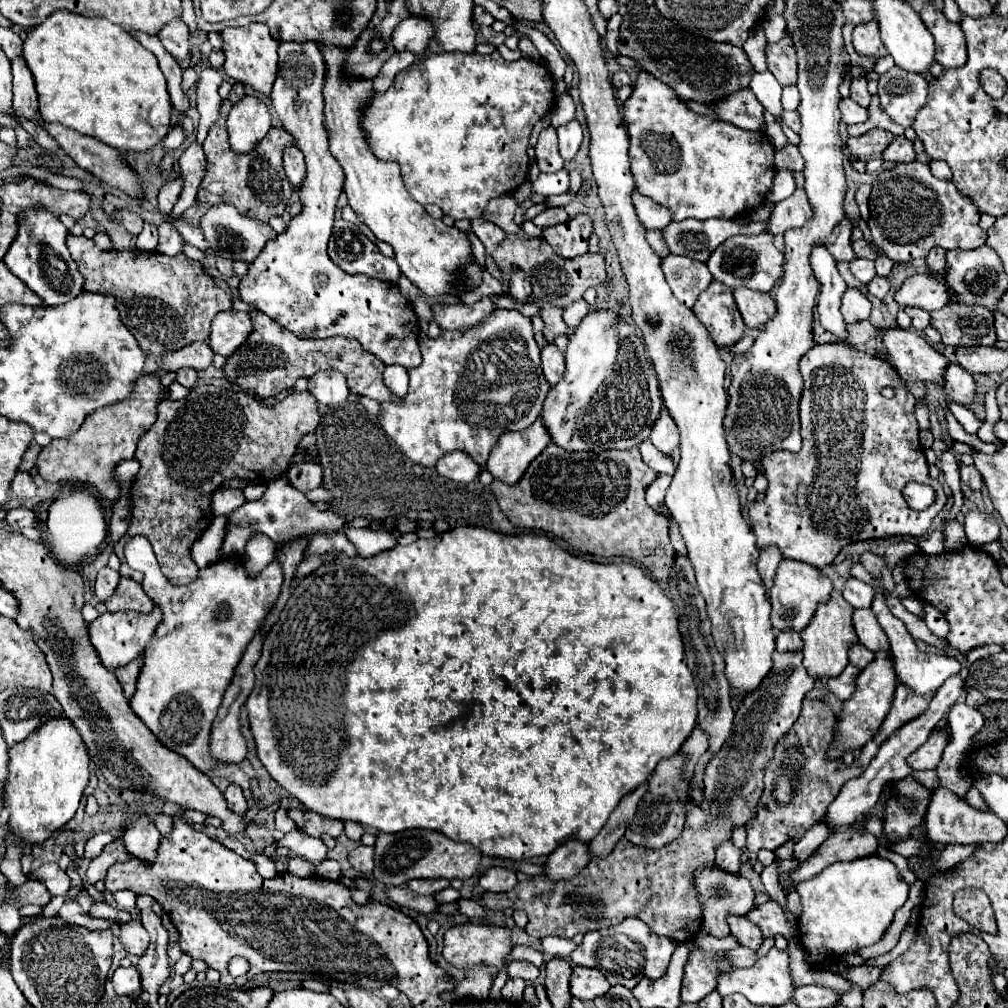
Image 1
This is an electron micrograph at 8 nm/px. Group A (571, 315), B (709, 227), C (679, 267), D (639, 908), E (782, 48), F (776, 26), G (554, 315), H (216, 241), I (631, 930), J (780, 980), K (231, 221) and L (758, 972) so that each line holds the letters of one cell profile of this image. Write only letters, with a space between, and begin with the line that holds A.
A
B
C
D
E
F
G
H K
I
J L

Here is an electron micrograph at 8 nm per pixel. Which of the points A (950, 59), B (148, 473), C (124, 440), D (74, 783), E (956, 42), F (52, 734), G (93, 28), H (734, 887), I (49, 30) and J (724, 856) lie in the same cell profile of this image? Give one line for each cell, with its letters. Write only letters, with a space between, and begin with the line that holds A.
A E
B
C
D F
G I
H
J

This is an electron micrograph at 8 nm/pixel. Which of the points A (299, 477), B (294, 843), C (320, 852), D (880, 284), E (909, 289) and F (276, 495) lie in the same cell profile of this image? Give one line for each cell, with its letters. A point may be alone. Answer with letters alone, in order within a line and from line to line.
A
B C
D
E
F

